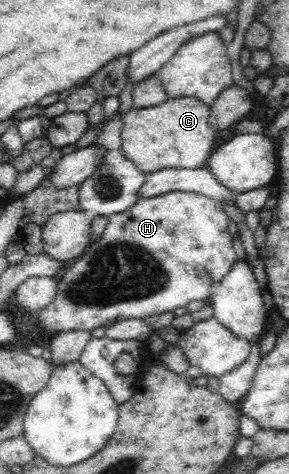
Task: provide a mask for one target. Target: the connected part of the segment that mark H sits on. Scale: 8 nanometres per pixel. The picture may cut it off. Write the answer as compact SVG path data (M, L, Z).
M171 191L171 193L158 195L152 198L141 198L127 211L108 216L108 223L100 239L93 240L81 258L67 263L66 269L57 277L58 293L54 301L39 312L32 312L31 319L49 333L59 333L71 330L93 330L96 327L107 327L122 319L147 319L160 313L173 312L179 307L184 307L192 301L204 301L212 297L221 283L221 280L231 271L237 259L233 243L234 237L229 232L229 217L223 211L220 202L204 195L193 194L192 191Z

